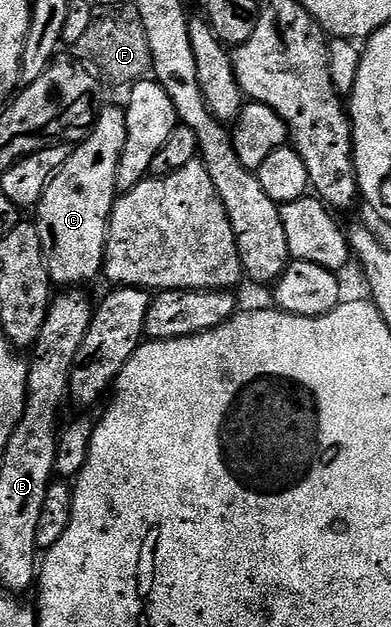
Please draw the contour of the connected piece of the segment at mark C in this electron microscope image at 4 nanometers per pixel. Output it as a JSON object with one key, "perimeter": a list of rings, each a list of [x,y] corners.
{"perimeter":[[[124,107],[99,108],[96,123],[82,142],[71,148],[66,165],[50,180],[34,208],[34,222],[40,240],[48,277],[60,289],[76,289],[80,283],[88,283],[101,274],[104,265],[104,247],[108,244],[108,219],[112,216],[112,204],[118,198],[116,170],[118,157],[122,157],[122,145],[126,145],[126,117]]]}

